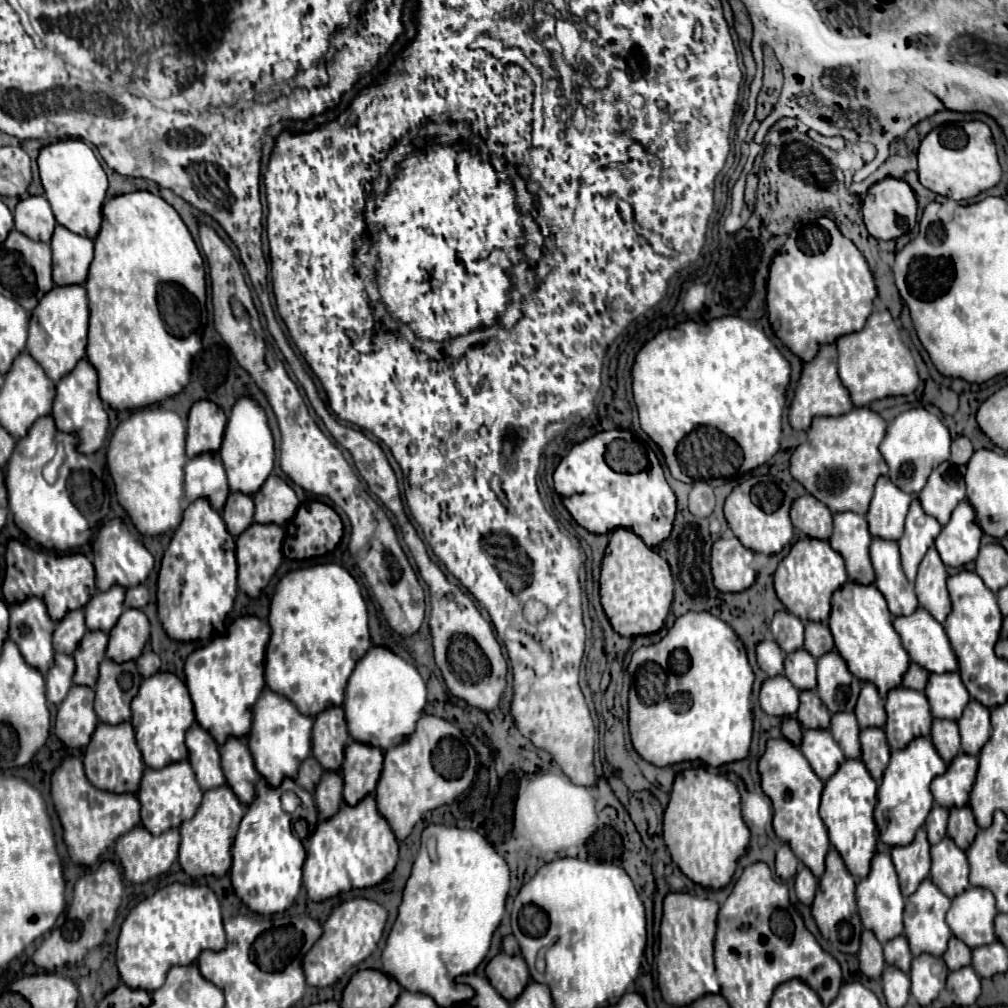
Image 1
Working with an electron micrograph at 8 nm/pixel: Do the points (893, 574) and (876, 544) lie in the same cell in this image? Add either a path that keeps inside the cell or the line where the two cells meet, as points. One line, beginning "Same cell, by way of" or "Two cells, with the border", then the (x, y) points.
Same cell, by way of (890, 561)

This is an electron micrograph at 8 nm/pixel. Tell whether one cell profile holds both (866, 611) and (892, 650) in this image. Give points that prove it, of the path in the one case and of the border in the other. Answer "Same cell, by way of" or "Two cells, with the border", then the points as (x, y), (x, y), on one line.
Same cell, by way of (881, 628)

